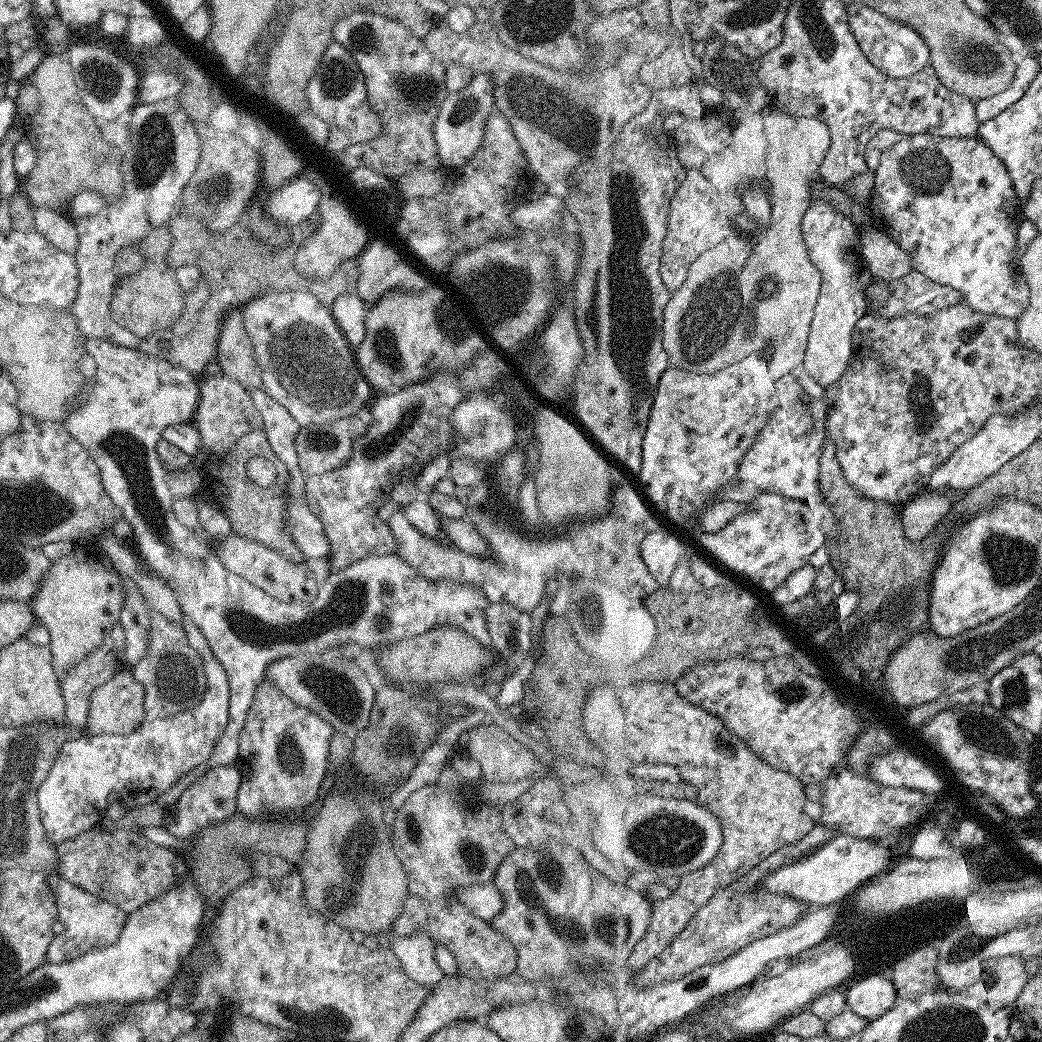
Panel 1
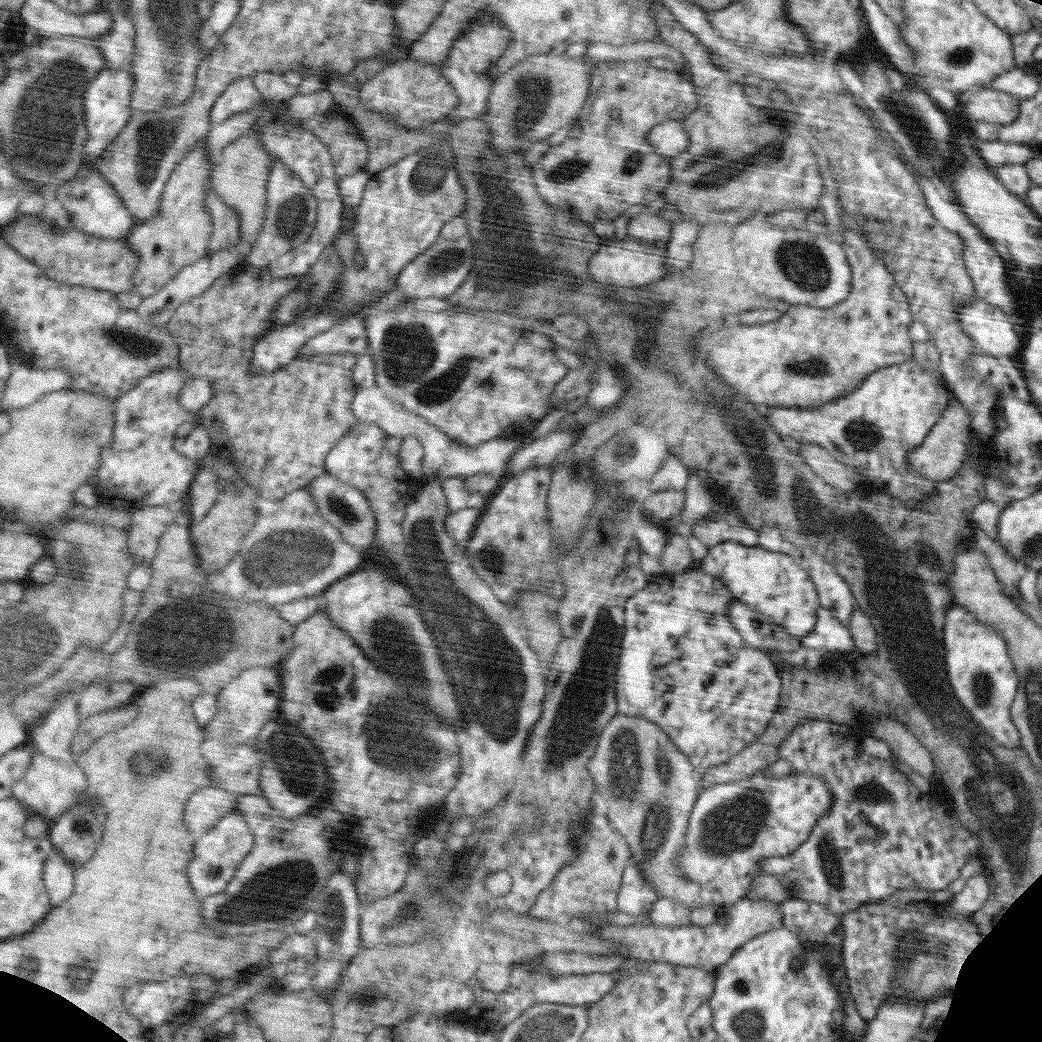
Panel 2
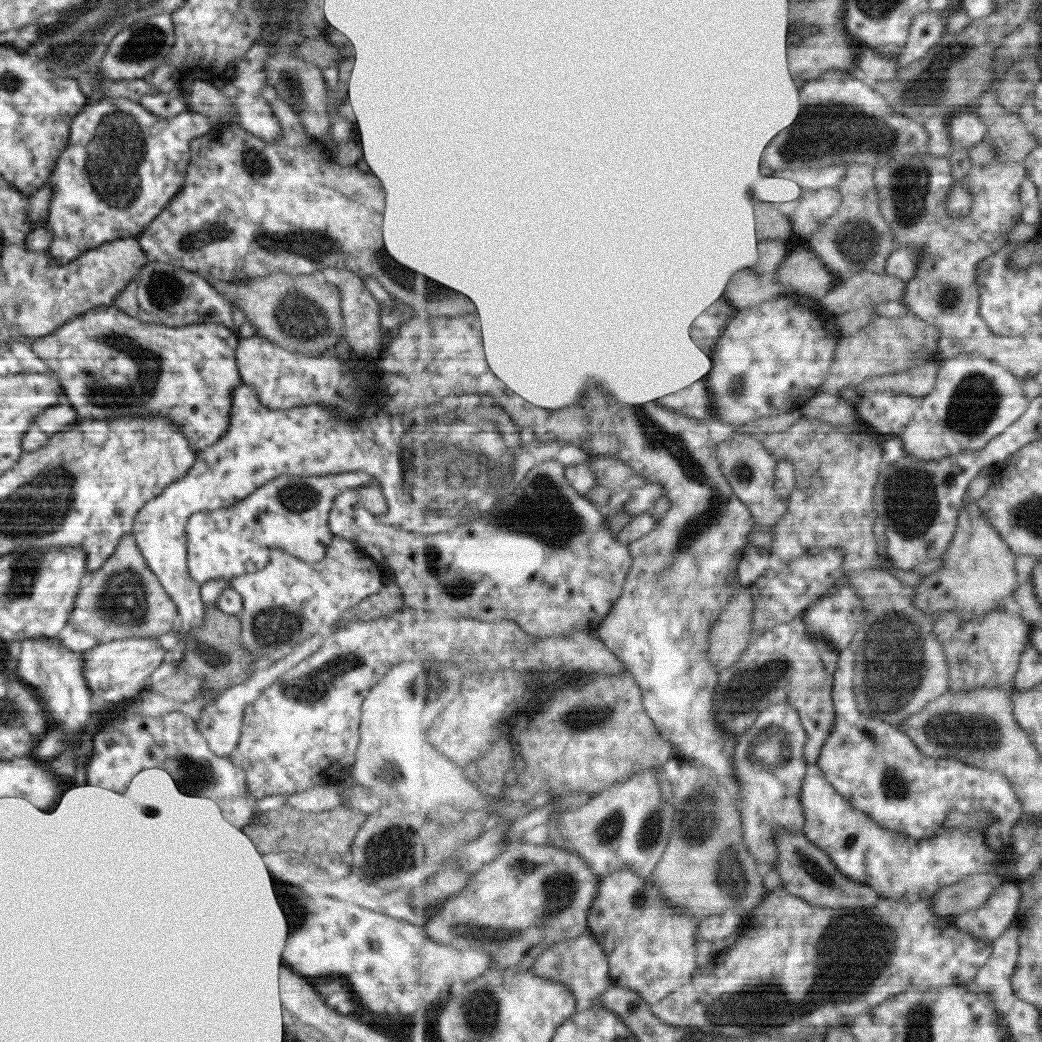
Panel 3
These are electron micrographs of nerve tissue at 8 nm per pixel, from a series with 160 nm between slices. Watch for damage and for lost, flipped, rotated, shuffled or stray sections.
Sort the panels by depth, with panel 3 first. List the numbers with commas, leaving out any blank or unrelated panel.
3, 1, 2

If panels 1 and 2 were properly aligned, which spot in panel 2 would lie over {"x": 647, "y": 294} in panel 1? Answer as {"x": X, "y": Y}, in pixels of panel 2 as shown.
{"x": 567, "y": 781}

